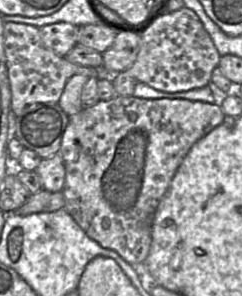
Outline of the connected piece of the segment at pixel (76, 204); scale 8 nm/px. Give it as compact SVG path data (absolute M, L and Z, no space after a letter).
M116 95L83 107L69 116L58 152L65 167L62 190L64 209L100 246L114 250L130 264L143 263L151 247L155 212L177 169L192 146L224 120L221 106L187 99L144 99L133 95Z

